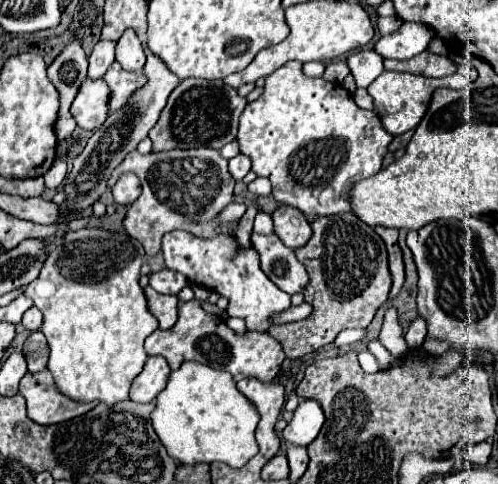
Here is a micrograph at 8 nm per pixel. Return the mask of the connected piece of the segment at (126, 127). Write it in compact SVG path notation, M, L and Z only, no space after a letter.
M145 53L145 55L147 55L147 63L143 67L143 73L147 77L147 83L141 89L137 89L137 93L133 93L133 97L129 97L125 107L113 111L107 117L107 121L87 141L87 147L83 149L83 153L79 157L75 157L75 161L73 161L73 171L65 183L65 193L67 193L65 211L67 213L87 209L107 191L107 181L109 181L113 169L125 159L127 153L131 153L137 147L137 143L141 139L147 137L151 127L157 123L159 113L165 107L169 93L179 85L179 77L173 75L167 69L167 65L161 59L157 59L155 53Z

